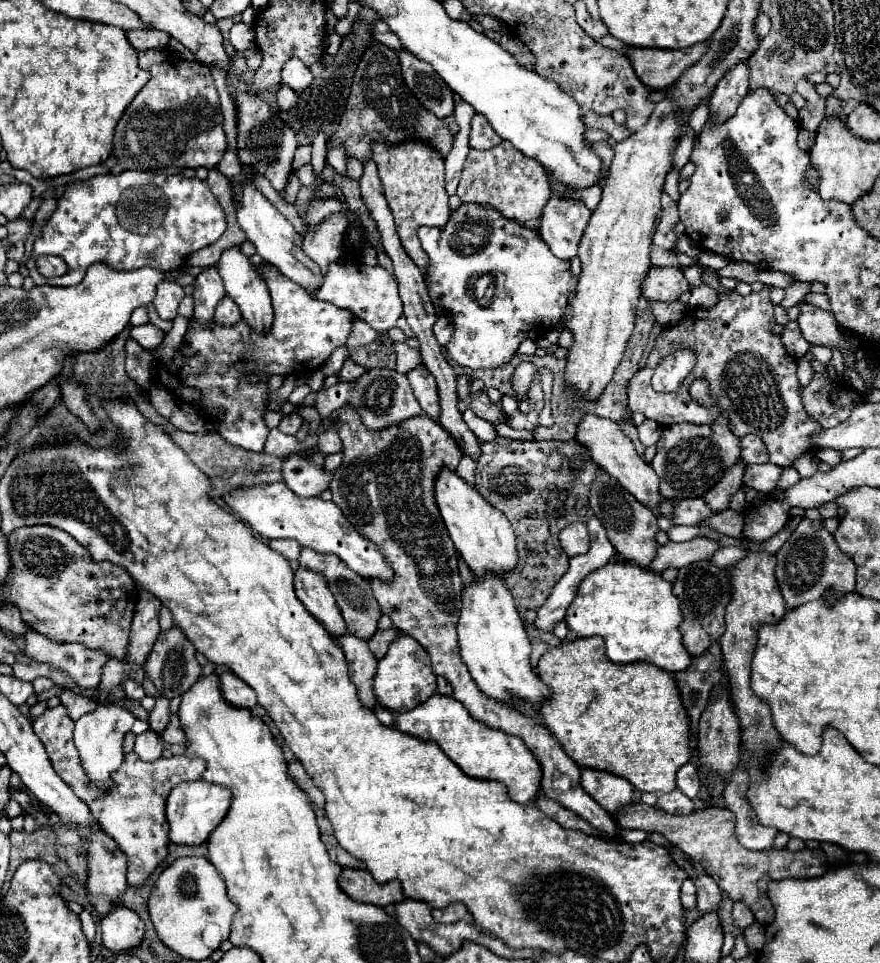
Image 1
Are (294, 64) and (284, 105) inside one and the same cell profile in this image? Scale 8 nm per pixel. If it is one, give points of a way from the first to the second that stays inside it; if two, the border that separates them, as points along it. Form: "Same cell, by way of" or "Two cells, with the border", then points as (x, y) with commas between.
Two cells, with the border (282, 85), (288, 85), (291, 89), (293, 89), (293, 91), (296, 91), (298, 94)

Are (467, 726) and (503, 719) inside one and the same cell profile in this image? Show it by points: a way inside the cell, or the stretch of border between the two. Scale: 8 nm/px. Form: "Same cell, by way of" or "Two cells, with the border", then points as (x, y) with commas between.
Two cells, with the border (453, 696), (463, 704), (463, 707), (467, 709), (473, 719), (491, 726), (491, 729), (498, 729), (507, 735), (523, 739), (529, 751), (539, 761)

